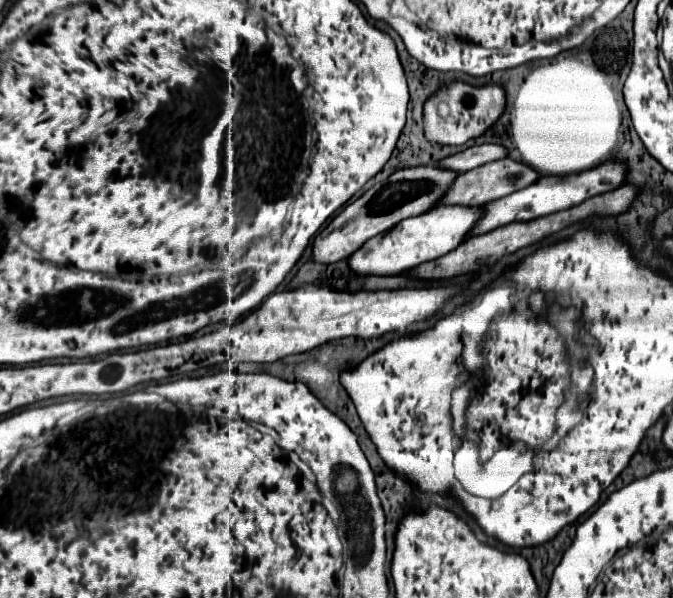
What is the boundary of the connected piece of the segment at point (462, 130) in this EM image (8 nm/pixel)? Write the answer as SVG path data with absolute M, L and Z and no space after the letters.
M451 80L439 86L423 102L423 134L429 142L441 146L461 146L471 138L483 136L505 112L505 88L499 84L471 86L461 80Z

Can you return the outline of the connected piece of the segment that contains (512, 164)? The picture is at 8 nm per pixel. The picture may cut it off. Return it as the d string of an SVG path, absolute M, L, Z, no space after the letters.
M505 158L505 160L497 160L497 162L489 162L485 166L479 166L475 170L463 172L457 176L457 180L451 184L447 196L441 200L441 204L465 204L465 206L481 206L487 202L493 202L497 198L503 198L507 194L513 194L521 188L531 186L533 182L537 182L537 178L541 178L531 166L525 166L523 162Z

